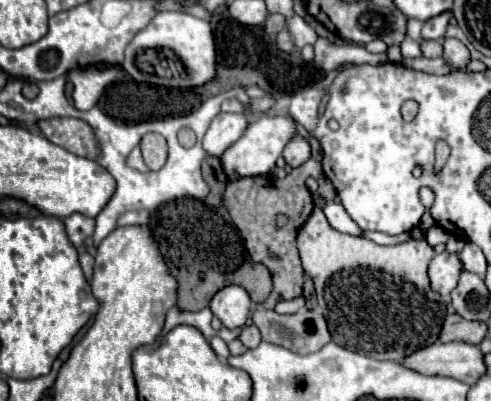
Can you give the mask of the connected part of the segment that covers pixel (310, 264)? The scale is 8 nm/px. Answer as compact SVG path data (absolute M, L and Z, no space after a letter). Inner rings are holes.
M315 206L297 234L297 248L305 274L315 282L329 332L339 346L375 360L401 362L415 350L437 342L447 308L443 298L429 288L427 266L435 250L427 240L379 246L363 236L337 232Z

